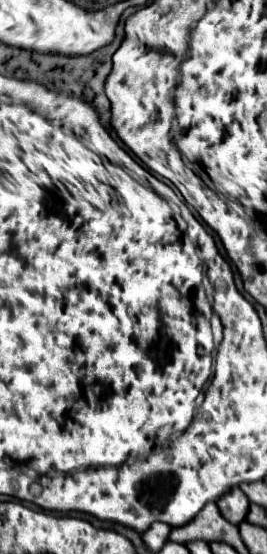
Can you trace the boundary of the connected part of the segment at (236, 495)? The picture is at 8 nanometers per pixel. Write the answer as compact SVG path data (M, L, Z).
M232 487L230 491L226 491L218 501L216 501L220 513L224 519L228 519L230 523L238 525L244 521L246 513L248 513L248 507L250 507L250 501L248 497L240 491L240 487Z

